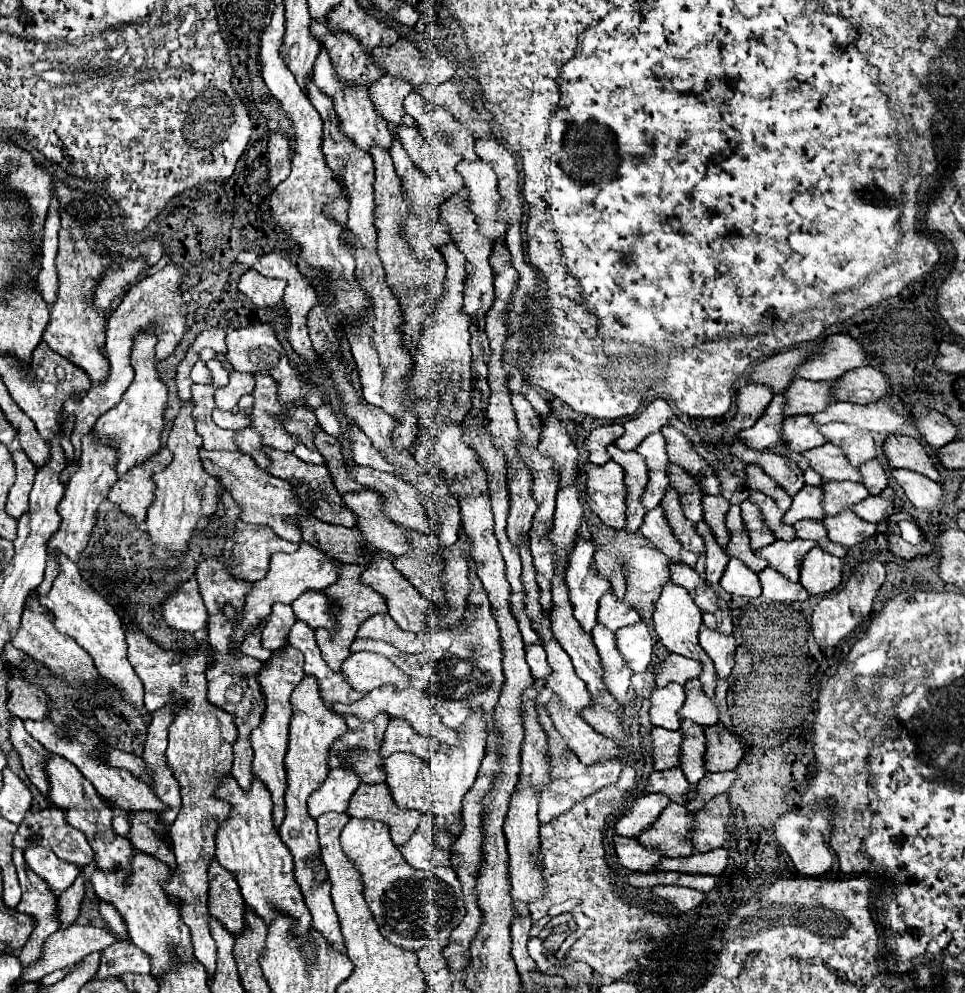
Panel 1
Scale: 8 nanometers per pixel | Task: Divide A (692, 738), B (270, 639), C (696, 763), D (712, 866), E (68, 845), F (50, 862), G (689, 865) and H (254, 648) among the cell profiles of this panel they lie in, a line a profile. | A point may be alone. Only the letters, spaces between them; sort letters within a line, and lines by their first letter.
A C
B
D G
E
F
H

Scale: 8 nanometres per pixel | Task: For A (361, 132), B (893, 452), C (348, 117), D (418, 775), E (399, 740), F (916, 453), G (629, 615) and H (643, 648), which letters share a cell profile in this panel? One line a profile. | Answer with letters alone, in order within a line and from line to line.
A C
B F
D
E
G
H

